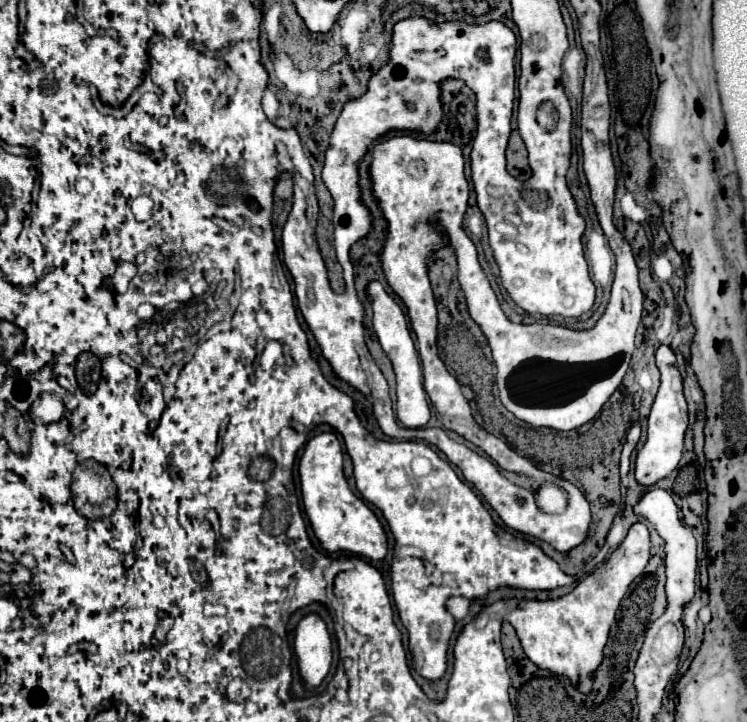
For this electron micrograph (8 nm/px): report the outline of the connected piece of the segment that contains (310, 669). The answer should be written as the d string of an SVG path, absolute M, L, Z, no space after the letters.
M317 614L305 616L295 630L295 654L307 688L317 688L331 668L331 638Z

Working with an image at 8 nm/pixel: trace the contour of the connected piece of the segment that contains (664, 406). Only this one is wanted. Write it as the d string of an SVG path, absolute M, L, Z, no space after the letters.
M659 346L657 348L657 368L661 372L661 386L655 396L655 402L651 406L649 414L649 428L647 428L647 442L637 454L635 462L635 478L637 482L645 486L653 486L657 480L669 476L677 466L683 456L683 440L685 440L685 430L689 426L689 416L687 416L687 402L683 396L683 378L677 370L677 360L675 360L675 350L671 346Z

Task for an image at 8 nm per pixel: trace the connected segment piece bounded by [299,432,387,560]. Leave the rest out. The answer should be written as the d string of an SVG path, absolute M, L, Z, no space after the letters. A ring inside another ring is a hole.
M323 432L305 444L299 474L305 514L321 546L327 552L351 552L369 560L383 560L387 554L385 530L375 512L347 486L343 476L343 450L335 434Z

